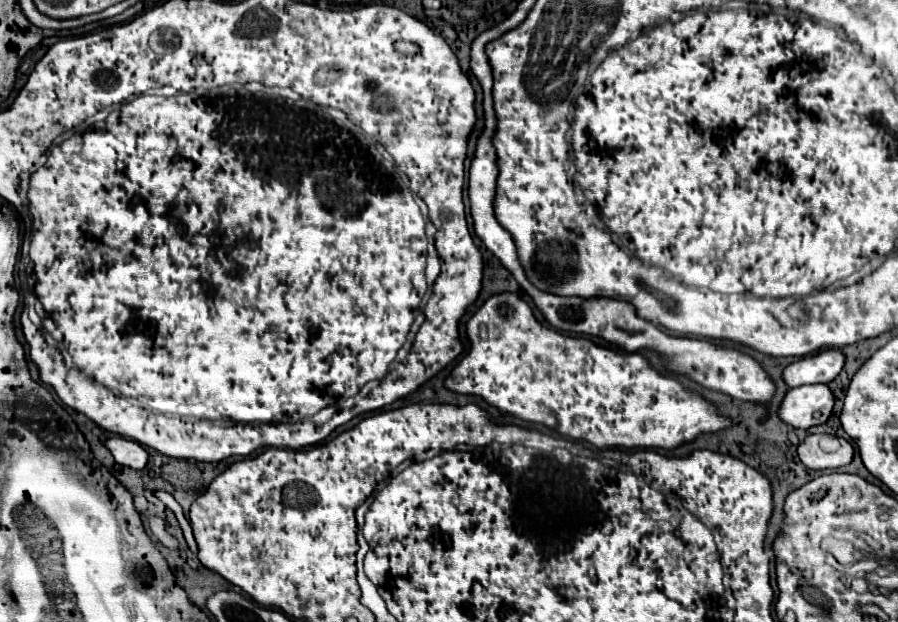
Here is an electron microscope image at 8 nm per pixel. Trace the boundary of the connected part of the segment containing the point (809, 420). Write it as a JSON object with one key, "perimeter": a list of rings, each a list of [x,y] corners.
{"perimeter":[[[802,385],[786,393],[780,419],[796,429],[810,429],[828,421],[834,409],[834,395],[828,385]]]}

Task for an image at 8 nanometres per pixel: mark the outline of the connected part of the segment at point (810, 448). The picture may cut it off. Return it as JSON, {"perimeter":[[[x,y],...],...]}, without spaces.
{"perimeter":[[[816,433],[798,445],[798,457],[808,469],[838,469],[852,461],[854,447],[842,437]]]}

